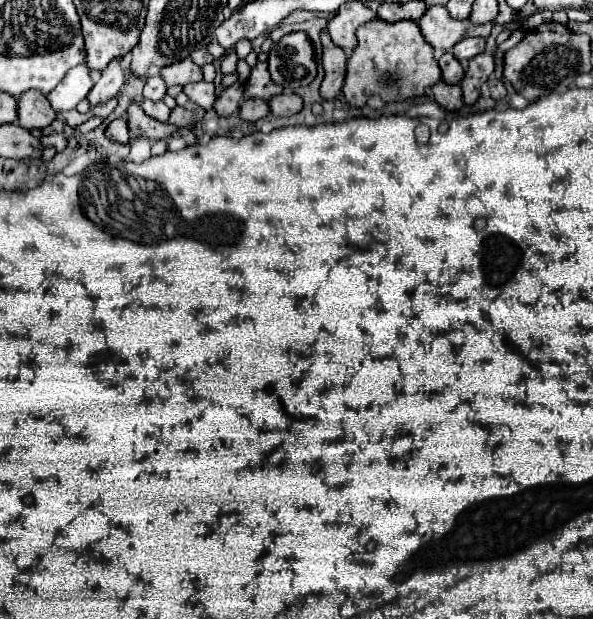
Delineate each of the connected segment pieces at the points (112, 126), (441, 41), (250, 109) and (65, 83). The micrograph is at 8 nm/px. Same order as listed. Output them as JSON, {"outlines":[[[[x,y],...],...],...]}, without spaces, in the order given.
{"outlines":[[[[114,120],[108,124],[106,128],[106,138],[110,138],[112,142],[120,142],[120,144],[128,144],[130,142],[130,134],[128,134],[128,124],[126,120]]],[[[430,6],[426,14],[418,20],[418,26],[422,30],[422,36],[432,48],[442,48],[444,52],[452,50],[456,42],[468,36],[482,36],[488,38],[492,24],[474,26],[470,20],[454,20],[450,18],[448,10],[444,6]]],[[[244,100],[240,106],[240,118],[248,122],[256,122],[270,114],[266,100]]],[[[80,64],[64,76],[64,80],[50,92],[48,100],[56,112],[74,110],[76,104],[86,98],[90,88],[92,88],[90,70],[86,64]]]]}

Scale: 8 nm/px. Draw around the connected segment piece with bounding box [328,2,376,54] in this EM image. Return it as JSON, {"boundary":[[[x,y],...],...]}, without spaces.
{"boundary":[[[346,2],[342,10],[328,22],[328,34],[346,54],[350,54],[356,46],[356,30],[360,24],[374,20],[376,14],[364,6],[362,2]]]}

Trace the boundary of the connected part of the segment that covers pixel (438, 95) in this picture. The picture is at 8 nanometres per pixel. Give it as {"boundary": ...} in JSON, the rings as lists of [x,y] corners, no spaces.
{"boundary":[[[438,82],[434,88],[434,100],[446,108],[448,112],[458,112],[462,106],[464,106],[464,100],[462,100],[462,90],[460,86],[450,86],[446,82]]]}

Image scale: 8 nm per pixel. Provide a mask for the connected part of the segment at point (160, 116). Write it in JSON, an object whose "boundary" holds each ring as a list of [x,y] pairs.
{"boundary":[[[144,100],[142,104],[144,112],[152,118],[156,118],[158,122],[168,122],[170,118],[170,108],[164,104],[164,102],[154,102],[154,100]]]}

